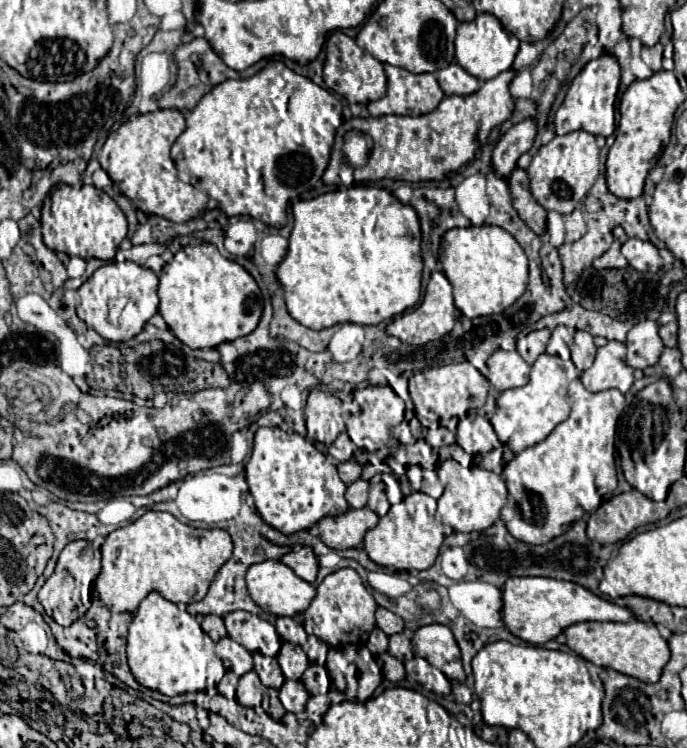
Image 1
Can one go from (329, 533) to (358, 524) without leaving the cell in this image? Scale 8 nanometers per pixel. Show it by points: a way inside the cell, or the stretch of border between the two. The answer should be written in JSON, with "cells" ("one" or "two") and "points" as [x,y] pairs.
{"cells":"one","points":[[342,532],[346,523]]}

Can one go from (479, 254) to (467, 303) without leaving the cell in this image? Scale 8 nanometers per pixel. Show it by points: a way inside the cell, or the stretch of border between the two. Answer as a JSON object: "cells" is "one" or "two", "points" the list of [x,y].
{"cells":"one","points":[[464,299]]}

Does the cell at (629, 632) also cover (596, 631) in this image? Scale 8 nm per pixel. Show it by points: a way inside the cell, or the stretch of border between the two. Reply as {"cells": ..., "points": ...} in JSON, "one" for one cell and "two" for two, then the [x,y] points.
{"cells":"one","points":[[612,631]]}

